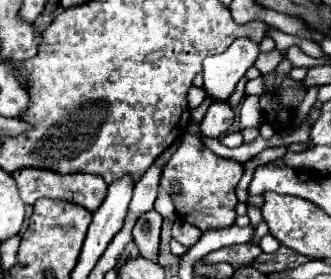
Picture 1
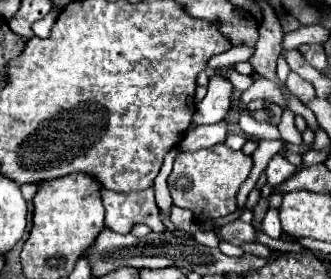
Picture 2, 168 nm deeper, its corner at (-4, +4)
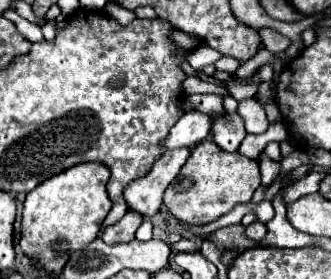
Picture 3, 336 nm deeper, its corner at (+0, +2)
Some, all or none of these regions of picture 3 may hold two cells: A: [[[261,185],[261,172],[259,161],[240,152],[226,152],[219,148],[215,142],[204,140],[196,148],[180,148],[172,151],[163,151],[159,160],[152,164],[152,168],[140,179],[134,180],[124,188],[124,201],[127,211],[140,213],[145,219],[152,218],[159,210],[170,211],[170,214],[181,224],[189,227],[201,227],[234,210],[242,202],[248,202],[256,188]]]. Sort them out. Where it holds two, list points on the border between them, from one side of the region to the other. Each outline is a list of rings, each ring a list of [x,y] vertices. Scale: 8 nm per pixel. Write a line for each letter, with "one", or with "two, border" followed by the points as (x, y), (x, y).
A: two, border (191, 149), (177, 176), (163, 191), (162, 204), (164, 207)

